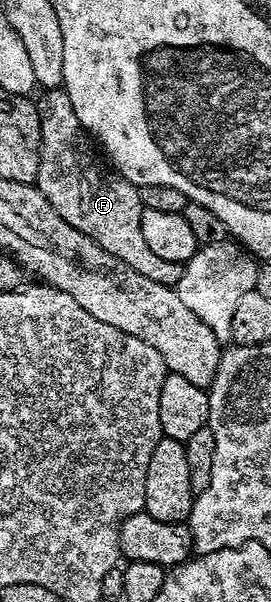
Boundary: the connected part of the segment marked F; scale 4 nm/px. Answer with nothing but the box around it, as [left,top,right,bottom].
[37,88,184,286]

